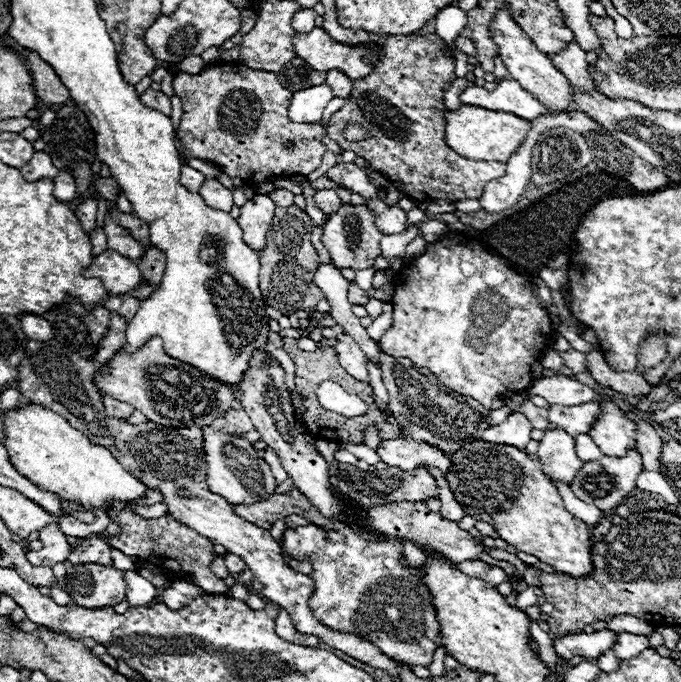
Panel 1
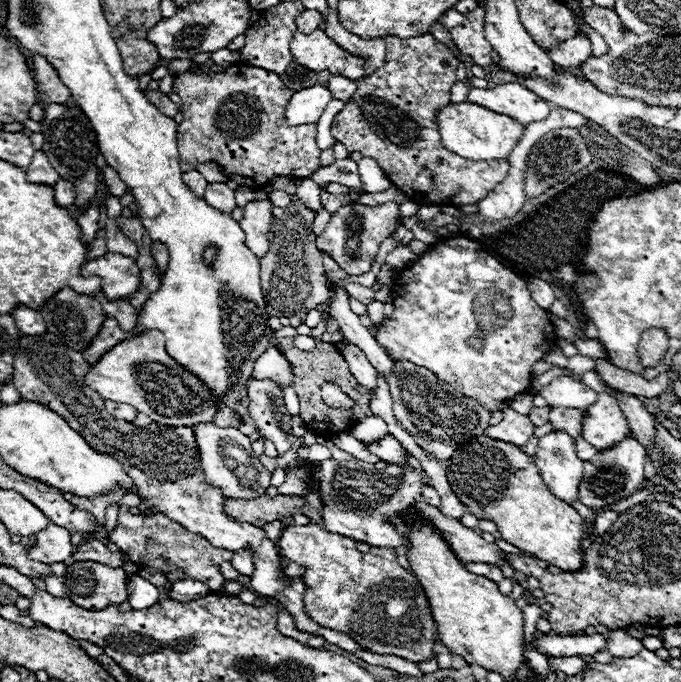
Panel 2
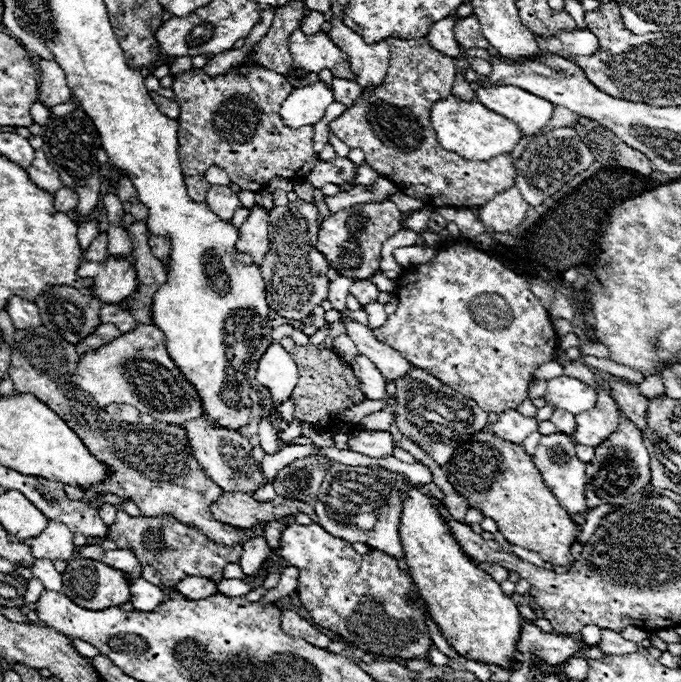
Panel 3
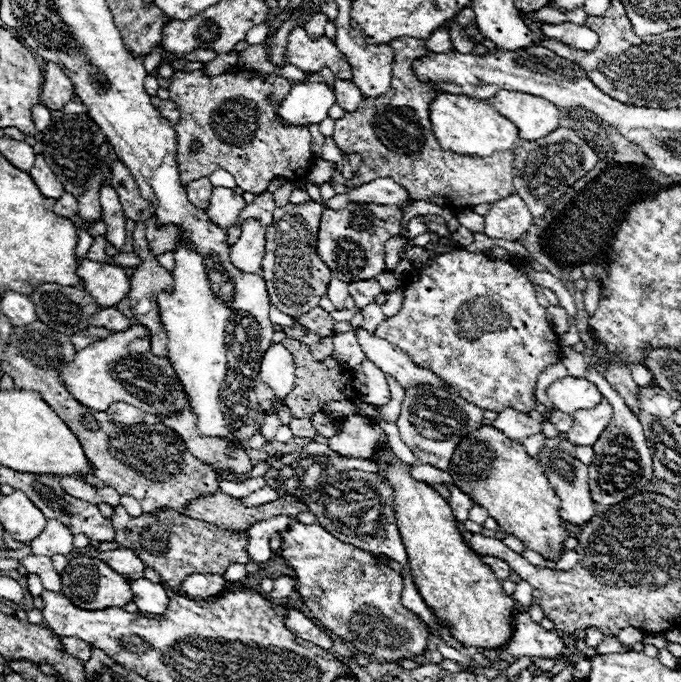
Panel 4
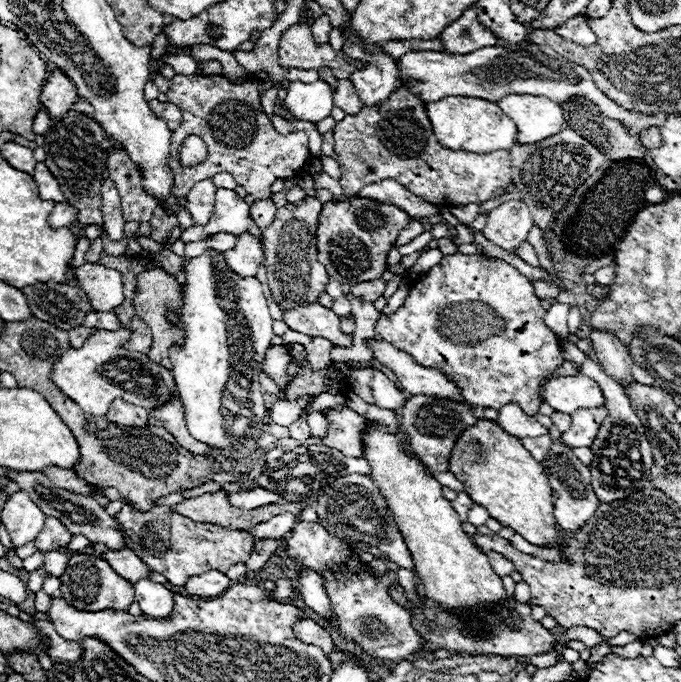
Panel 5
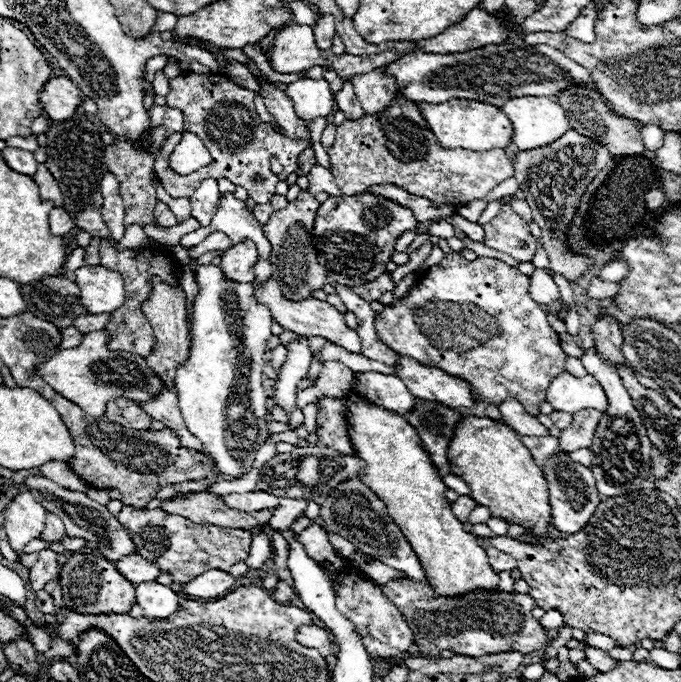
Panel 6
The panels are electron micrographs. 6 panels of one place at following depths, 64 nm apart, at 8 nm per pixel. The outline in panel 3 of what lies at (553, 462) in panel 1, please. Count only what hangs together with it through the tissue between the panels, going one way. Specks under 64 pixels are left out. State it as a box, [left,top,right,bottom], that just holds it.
[534,432,588,520]

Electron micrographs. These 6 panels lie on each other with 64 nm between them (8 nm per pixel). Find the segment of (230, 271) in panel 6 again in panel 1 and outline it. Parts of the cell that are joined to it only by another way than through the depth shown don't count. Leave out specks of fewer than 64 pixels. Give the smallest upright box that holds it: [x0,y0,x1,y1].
[238,194,274,252]

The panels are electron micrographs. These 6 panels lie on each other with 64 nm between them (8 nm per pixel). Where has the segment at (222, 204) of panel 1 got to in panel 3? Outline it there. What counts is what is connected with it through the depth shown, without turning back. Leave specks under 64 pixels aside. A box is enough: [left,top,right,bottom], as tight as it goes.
[206,186,242,222]

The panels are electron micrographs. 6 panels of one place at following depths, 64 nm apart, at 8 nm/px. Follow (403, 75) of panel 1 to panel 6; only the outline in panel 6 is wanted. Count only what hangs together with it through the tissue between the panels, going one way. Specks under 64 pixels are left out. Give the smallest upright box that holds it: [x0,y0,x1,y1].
[328,96,514,206]

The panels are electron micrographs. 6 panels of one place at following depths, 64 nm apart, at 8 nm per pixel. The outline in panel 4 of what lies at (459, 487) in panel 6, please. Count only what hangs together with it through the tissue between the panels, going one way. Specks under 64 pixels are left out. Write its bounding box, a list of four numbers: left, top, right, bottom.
[412,464,454,484]

